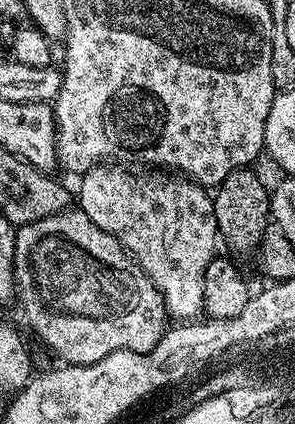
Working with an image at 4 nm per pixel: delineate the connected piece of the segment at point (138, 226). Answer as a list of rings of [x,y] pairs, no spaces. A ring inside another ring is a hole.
[[[99,166],[81,173],[82,185],[76,188],[76,204],[96,226],[108,230],[152,278],[171,317],[186,322],[203,311],[204,270],[216,255],[214,240],[219,239],[211,193],[192,180],[174,174],[151,174],[146,170],[123,170],[118,166]]]

